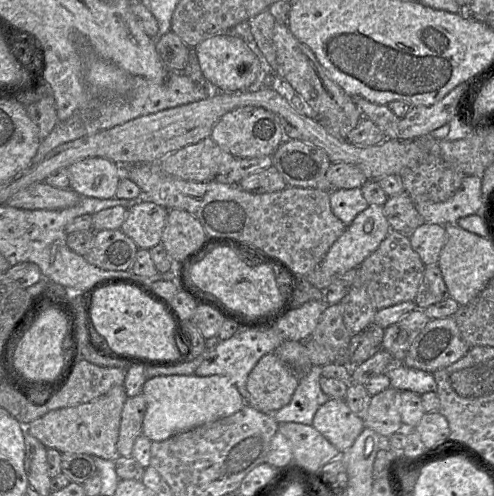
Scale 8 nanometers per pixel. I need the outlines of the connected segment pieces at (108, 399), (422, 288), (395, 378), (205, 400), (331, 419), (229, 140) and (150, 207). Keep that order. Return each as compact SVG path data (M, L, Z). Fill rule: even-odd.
M116 385L91 402L47 412L31 421L27 430L47 448L55 448L61 453L88 454L115 461L120 456L117 441L121 413L127 398L124 385Z
M438 264L426 265L414 300L416 308L424 310L448 297L449 292Z
M393 363L387 370L390 385L398 391L411 391L418 395L437 393L433 373L406 367L402 363Z
M169 375L146 380L142 392L147 402L142 434L151 442L210 424L238 412L244 400L236 386L225 376Z
M330 398L316 411L312 427L322 434L336 449L349 449L365 428L364 421L357 417L345 400Z
M243 106L225 113L214 125L210 138L235 158L273 155L284 140L279 120L271 111L256 106Z
M141 198L128 209L121 231L130 237L139 249L151 249L161 243L168 209Z

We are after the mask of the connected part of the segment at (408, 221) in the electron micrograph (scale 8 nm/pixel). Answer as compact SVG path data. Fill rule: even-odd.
M406 192L388 196L383 205L383 213L391 230L410 235L418 226L425 223Z

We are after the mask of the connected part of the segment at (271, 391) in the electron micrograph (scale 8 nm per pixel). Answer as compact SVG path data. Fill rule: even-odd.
M275 353L264 355L247 379L249 405L268 414L289 404L299 384L294 371Z

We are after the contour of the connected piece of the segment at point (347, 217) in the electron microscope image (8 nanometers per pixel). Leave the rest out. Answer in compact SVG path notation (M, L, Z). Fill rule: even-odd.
M359 187L332 190L329 201L333 214L346 227L352 223L358 213L369 206Z

